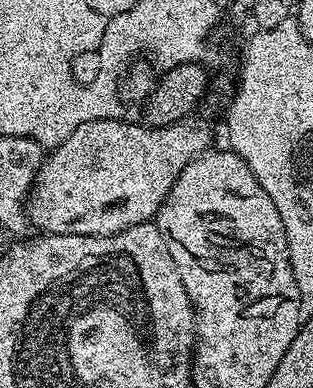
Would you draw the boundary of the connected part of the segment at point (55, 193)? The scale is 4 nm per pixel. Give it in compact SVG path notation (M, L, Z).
M199 116L182 118L171 126L125 122L125 117L88 120L43 157L26 203L29 225L42 234L112 236L129 226L149 222L166 202L180 172L194 158L211 149L210 126Z

